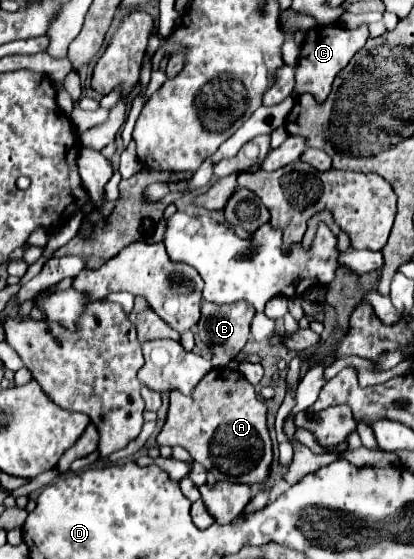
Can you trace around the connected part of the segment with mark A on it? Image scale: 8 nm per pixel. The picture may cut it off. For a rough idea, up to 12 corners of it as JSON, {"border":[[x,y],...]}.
{"border":[[221,369],[169,393],[157,445],[217,481],[255,485],[273,461],[265,401]]}

